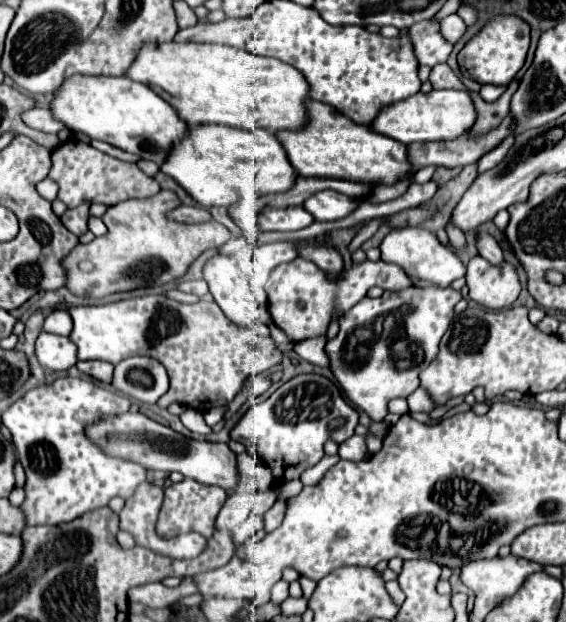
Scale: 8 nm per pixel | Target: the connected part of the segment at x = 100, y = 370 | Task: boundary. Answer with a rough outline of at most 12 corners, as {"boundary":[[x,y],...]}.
{"boundary":[[78,361],[82,373],[104,381],[112,381],[112,363]]}

